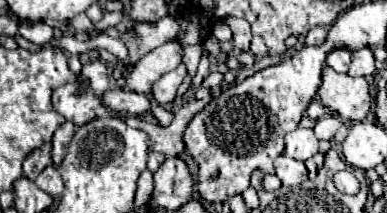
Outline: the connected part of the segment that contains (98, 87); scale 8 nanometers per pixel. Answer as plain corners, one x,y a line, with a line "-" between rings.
100,60
84,65
82,67
82,75
90,79
90,85
92,85
94,93
98,97
102,96
111,87
110,79
108,79
108,69

